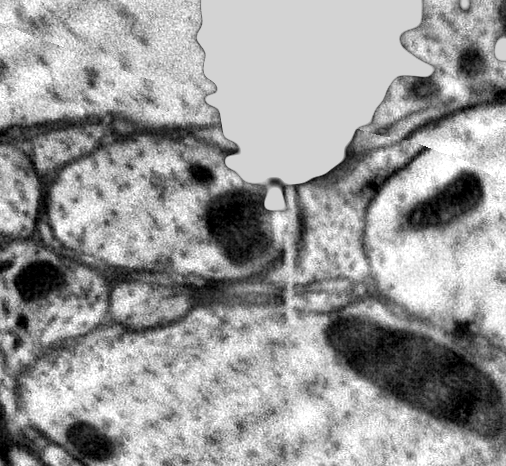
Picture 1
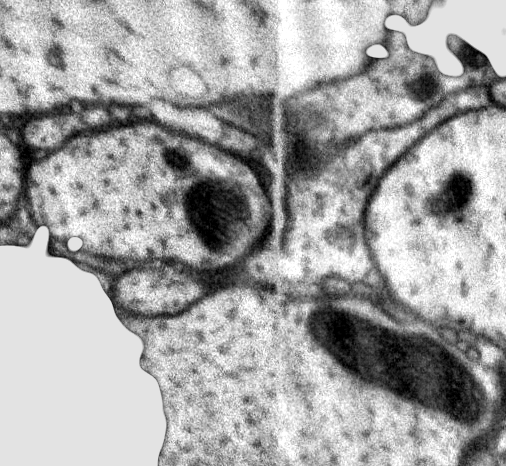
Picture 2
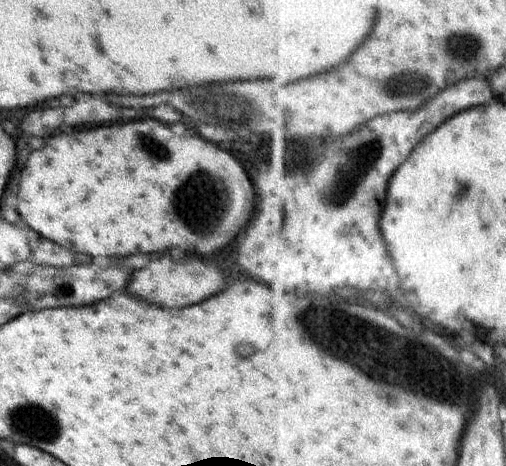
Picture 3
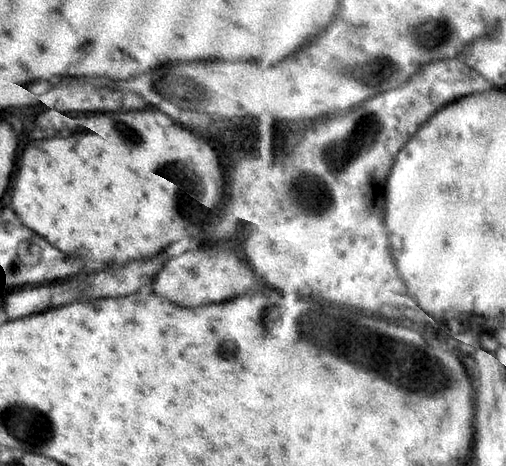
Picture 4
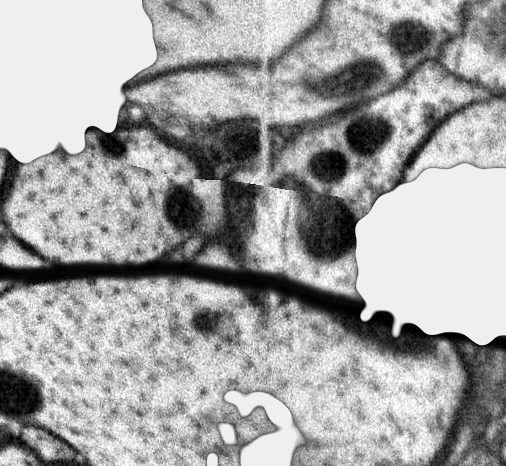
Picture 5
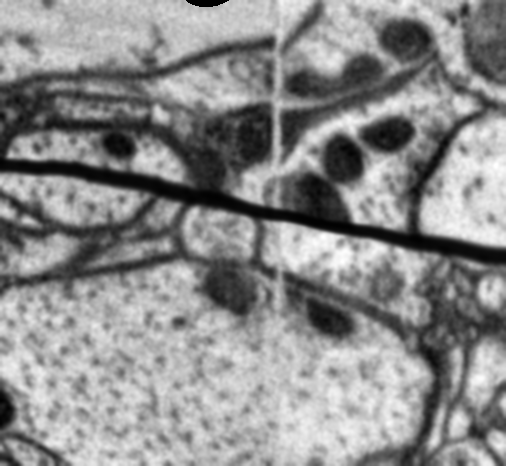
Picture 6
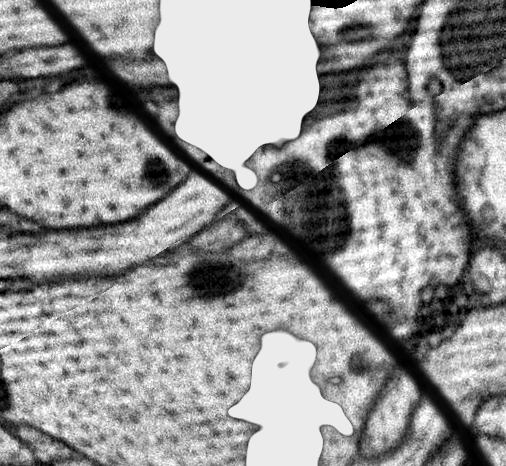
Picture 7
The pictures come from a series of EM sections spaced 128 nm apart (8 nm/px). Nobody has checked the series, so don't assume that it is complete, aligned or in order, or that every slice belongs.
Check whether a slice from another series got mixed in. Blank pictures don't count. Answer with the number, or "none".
none

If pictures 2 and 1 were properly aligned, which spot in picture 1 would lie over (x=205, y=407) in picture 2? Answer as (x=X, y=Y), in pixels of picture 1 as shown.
(x=215, y=411)

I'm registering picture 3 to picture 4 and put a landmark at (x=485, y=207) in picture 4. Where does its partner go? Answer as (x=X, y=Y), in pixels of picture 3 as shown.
(x=497, y=214)

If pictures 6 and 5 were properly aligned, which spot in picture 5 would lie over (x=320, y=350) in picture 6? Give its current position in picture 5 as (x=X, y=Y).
(x=334, y=338)

